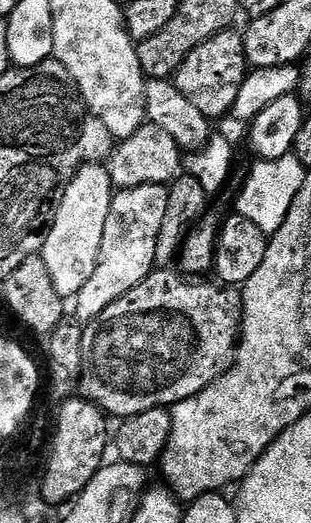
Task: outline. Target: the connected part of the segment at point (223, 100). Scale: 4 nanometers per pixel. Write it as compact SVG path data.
M235 30L219 32L213 38L201 42L185 62L173 73L173 83L177 90L189 98L201 114L208 118L223 116L232 111L237 102L237 94L241 86L247 81L249 65L243 45L243 36Z

